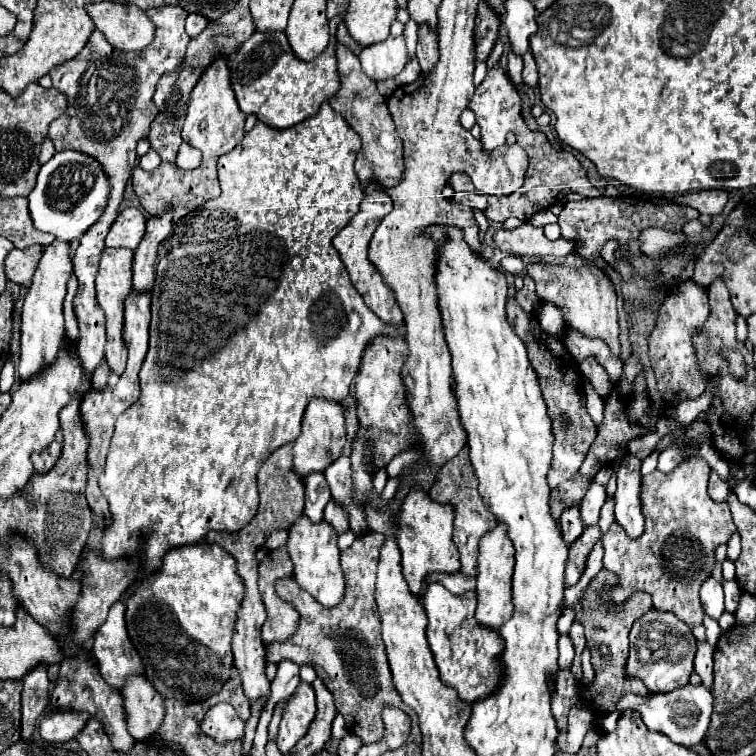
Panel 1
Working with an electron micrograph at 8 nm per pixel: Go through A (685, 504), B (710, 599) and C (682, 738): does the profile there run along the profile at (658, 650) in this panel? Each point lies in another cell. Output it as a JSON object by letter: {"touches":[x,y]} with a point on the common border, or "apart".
{"A":{"touches":[674,614]},"B":"apart","C":{"touches":[669,690]}}

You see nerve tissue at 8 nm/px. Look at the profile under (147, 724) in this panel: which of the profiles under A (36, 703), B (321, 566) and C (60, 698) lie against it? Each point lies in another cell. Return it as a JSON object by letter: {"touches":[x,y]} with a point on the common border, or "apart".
{"A":"apart","B":"apart","C":{"touches":[126,717]}}

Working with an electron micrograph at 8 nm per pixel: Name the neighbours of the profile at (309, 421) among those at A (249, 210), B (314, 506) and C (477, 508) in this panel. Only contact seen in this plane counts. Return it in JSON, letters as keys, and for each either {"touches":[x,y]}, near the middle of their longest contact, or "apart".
{"A":{"touches":[306,407]},"B":{"touches":[313,472]},"C":"apart"}

